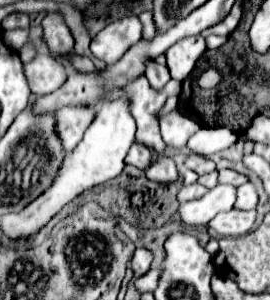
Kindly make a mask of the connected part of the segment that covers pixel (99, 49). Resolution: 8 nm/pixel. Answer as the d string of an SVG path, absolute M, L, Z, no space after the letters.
M137 17L117 19L91 39L91 53L103 59L107 65L113 65L139 39L141 39L141 23Z

